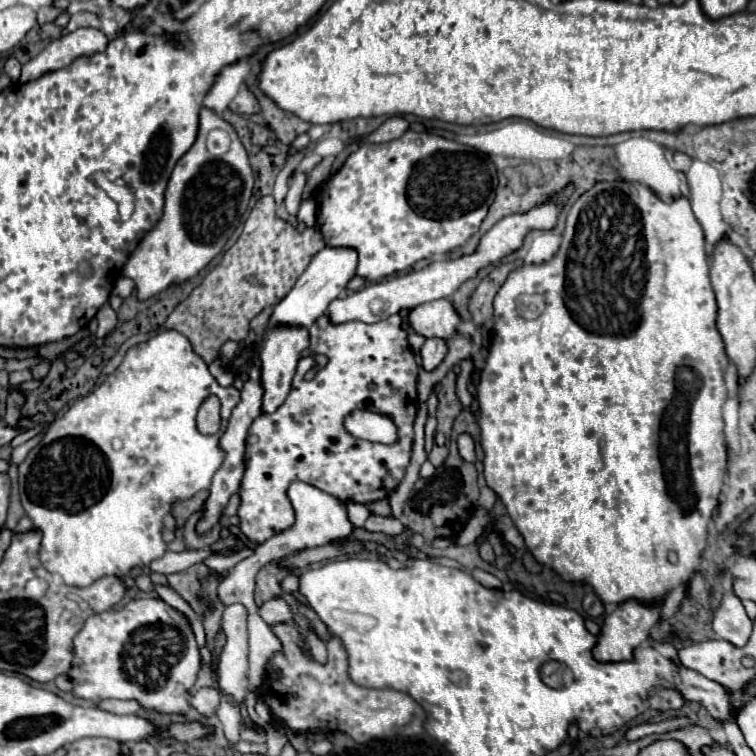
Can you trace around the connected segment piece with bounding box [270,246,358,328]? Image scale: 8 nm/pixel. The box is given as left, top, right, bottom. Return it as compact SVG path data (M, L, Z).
M326 246L324 250L320 250L312 258L304 274L298 278L294 288L288 292L288 296L276 306L270 318L270 326L276 324L296 324L306 328L312 326L328 310L328 304L346 290L346 284L356 276L356 266L358 266L358 252L354 248Z

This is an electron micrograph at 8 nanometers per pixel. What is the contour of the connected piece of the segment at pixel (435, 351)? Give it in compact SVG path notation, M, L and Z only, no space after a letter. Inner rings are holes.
M426 338L426 342L418 352L422 358L424 370L434 370L444 360L446 352L448 352L448 344L444 338Z

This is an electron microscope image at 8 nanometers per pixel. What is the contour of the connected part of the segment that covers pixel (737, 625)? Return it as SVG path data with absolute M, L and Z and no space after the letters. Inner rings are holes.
M732 586L726 588L712 624L718 638L724 638L734 646L744 646L748 642L752 634L752 620L748 618L742 600L732 592Z

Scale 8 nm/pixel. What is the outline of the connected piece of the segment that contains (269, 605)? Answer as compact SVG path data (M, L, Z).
M272 598L262 604L260 616L266 624L278 624L278 622L292 622L292 610L282 598Z

